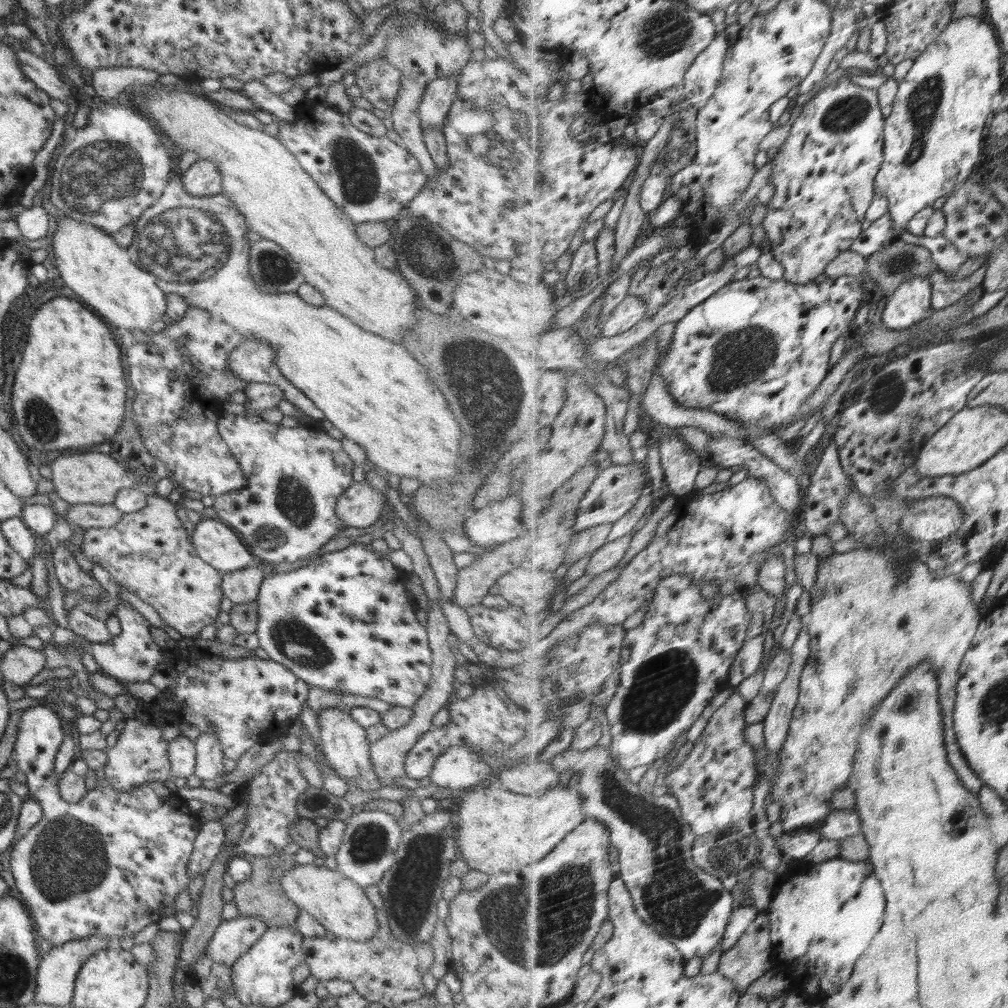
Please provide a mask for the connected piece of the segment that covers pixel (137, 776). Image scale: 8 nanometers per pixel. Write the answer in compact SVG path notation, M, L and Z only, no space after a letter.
M136 718L125 719L116 745L106 750L107 761L105 764L106 780L117 791L134 790L136 786L148 781L165 781L171 773L171 764L168 756L169 742L164 739L161 728L164 723L156 726L153 722L143 724Z

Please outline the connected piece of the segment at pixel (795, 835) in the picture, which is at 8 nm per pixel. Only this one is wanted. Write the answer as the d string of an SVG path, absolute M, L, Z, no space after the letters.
M787 831L784 836L776 839L776 846L783 854L783 857L790 857L795 861L804 860L823 841L823 833L816 831Z

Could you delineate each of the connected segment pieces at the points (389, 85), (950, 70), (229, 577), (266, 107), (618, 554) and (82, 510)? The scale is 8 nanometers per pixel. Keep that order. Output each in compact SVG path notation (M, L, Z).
M380 59L365 62L364 65L356 68L352 74L356 77L356 85L361 88L361 96L366 98L374 108L378 108L388 116L400 90L401 72L388 61Z
M968 15L954 19L949 28L930 45L908 76L899 81L899 93L893 113L885 128L885 164L877 177L877 195L890 199L892 218L897 228L909 228L910 221L921 210L934 206L936 200L952 194L970 180L970 174L984 154L984 130L992 116L994 96L1002 92L1002 48L998 32L983 17Z
M256 565L223 573L221 577L223 598L228 598L234 605L256 601L258 588L265 575L266 573Z
M260 81L244 83L241 92L262 111L269 113L276 121L295 122L298 118L294 113L294 107L283 102L280 95L274 94L267 89Z
M636 532L624 535L597 550L587 566L586 573L595 578L620 564L622 558L628 554L634 536Z
M69 504L67 519L72 527L80 527L84 530L94 528L110 528L121 518L123 512L114 506L107 505L72 505Z

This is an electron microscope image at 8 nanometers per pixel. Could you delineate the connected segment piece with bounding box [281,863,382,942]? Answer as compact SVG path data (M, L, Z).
M316 864L298 865L286 871L281 880L285 895L302 910L311 914L326 930L333 932L336 937L364 942L370 940L378 930L381 919L376 915L377 910L370 902L364 888L342 873L329 870Z

